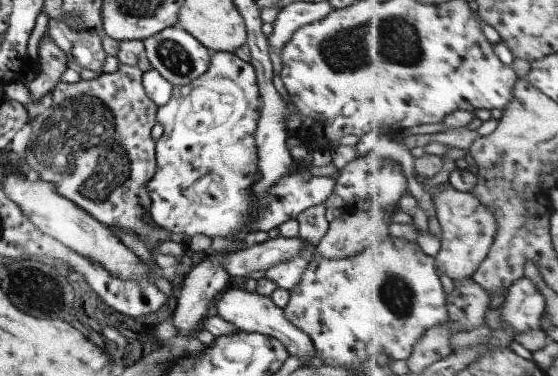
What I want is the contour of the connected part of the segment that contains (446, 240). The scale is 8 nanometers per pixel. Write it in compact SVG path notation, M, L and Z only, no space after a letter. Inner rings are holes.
M447 181L439 193L433 195L437 219L440 223L441 250L435 257L439 271L453 281L456 279L470 279L473 277L480 264L490 253L494 245L498 229L501 229L500 218L490 211L490 207L482 203L471 192L458 191Z

